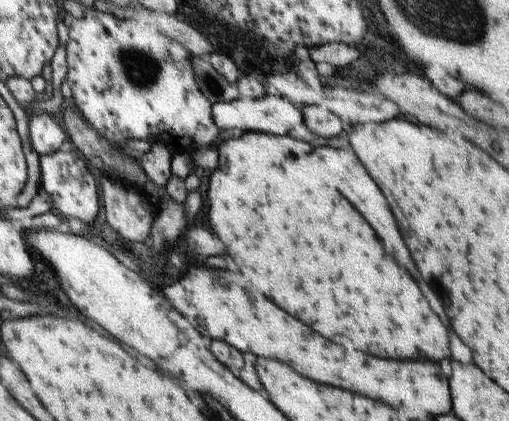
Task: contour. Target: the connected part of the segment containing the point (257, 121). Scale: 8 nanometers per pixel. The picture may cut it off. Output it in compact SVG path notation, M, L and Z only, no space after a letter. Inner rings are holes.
M262 97L259 101L245 99L245 101L219 102L214 105L214 116L223 131L241 129L247 132L267 132L279 135L299 137L301 129L305 127L305 114L295 103L283 99L283 97Z

